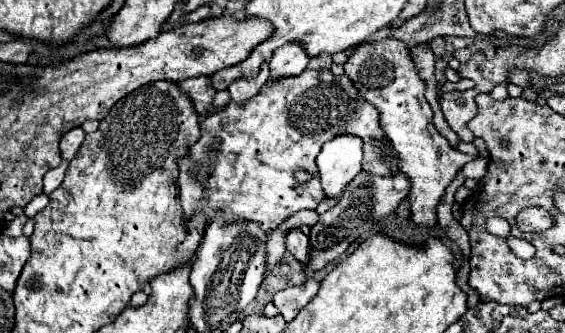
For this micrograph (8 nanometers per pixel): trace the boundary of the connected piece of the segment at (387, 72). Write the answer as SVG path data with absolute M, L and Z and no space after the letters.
M384 38L378 44L362 44L344 64L346 76L352 80L358 94L380 110L380 126L400 156L400 172L410 180L410 212L416 226L432 228L436 224L436 206L440 204L446 186L458 170L472 160L448 146L448 140L438 134L432 124L432 108L424 98L424 82L418 76L408 48L394 38Z

